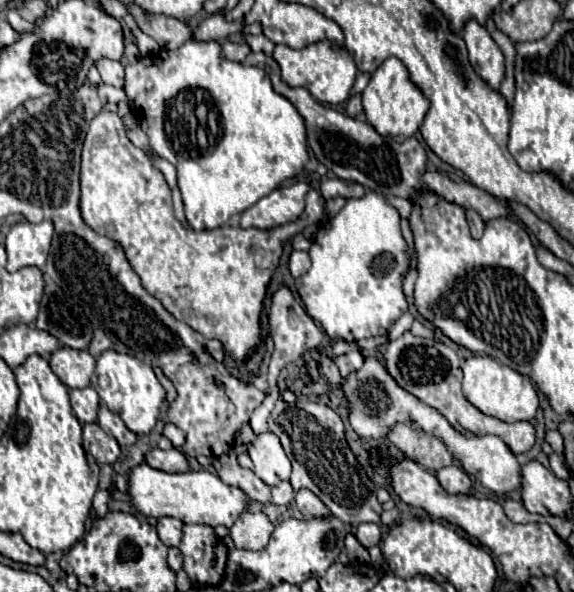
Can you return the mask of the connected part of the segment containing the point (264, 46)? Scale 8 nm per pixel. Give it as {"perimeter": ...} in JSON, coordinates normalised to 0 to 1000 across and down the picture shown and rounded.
{"perimeter":[[[429,59],[429,69],[443,90],[456,86],[460,93],[474,93],[474,86],[477,86],[477,73],[470,66],[463,66],[460,59]]]}

